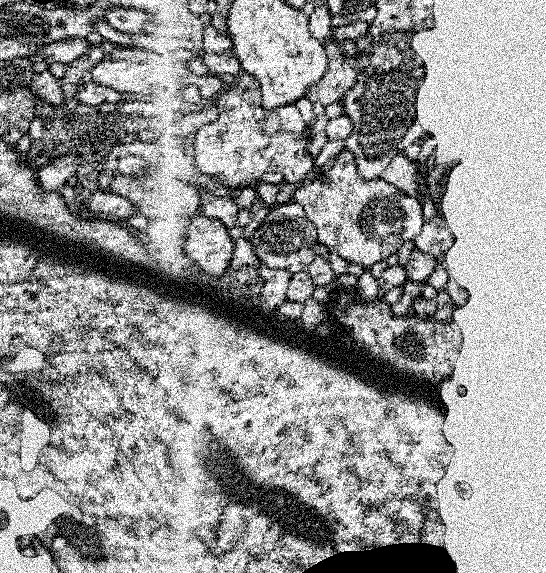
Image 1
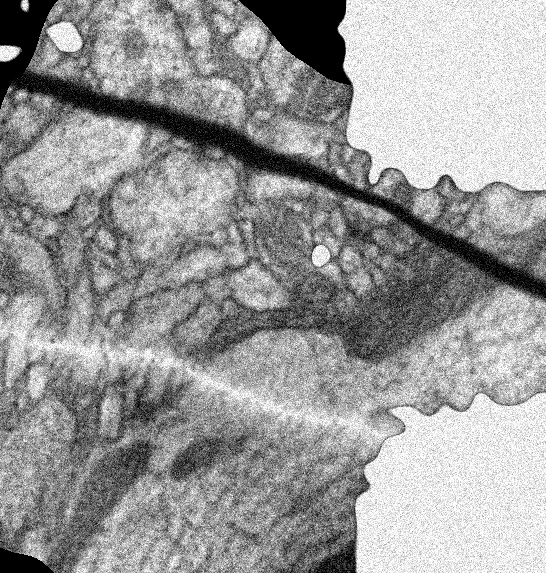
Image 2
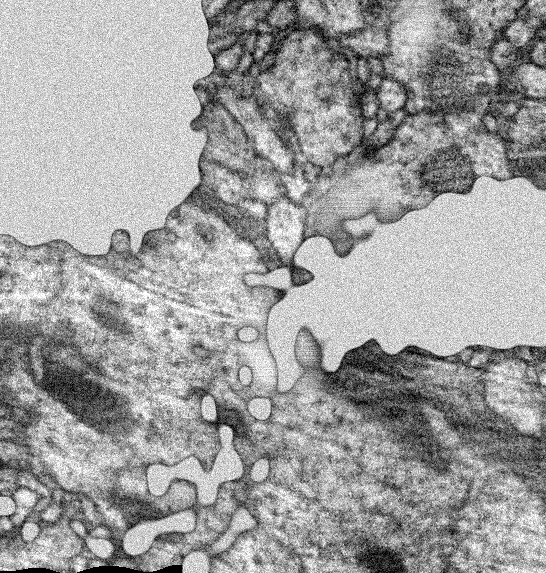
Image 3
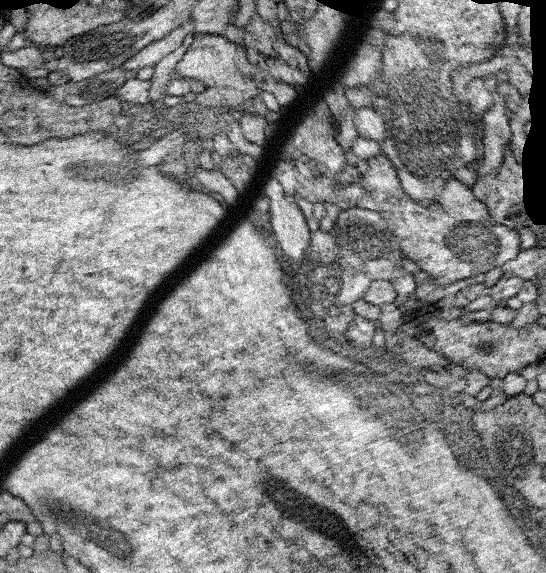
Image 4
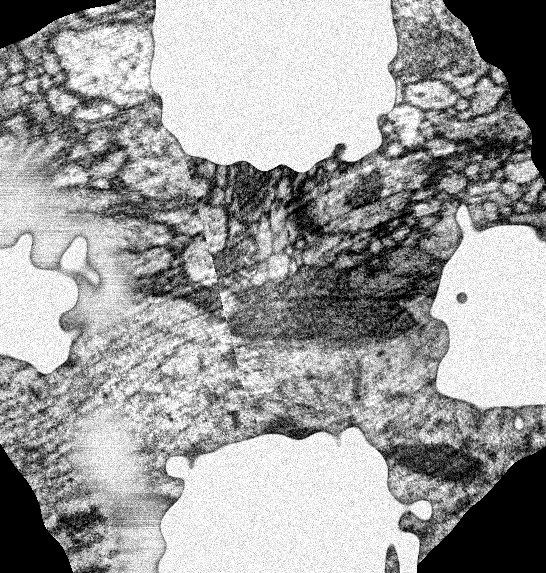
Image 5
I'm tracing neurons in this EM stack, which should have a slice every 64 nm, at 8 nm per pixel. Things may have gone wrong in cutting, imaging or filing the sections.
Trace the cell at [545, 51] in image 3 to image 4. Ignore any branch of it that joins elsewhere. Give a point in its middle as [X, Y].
[510, 94]

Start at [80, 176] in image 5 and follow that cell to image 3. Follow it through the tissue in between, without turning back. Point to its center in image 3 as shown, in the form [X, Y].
[227, 60]

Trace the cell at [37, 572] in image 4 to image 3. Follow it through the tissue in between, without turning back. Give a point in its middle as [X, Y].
[52, 547]

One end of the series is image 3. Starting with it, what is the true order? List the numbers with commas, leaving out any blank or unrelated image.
3, 2, 5, 1, 4

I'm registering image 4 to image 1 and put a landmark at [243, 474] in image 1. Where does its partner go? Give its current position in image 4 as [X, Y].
[295, 494]

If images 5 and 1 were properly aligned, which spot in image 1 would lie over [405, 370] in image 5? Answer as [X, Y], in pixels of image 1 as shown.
[348, 431]

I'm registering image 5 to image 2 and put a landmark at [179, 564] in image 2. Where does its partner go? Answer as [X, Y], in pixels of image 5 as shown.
[16, 437]

